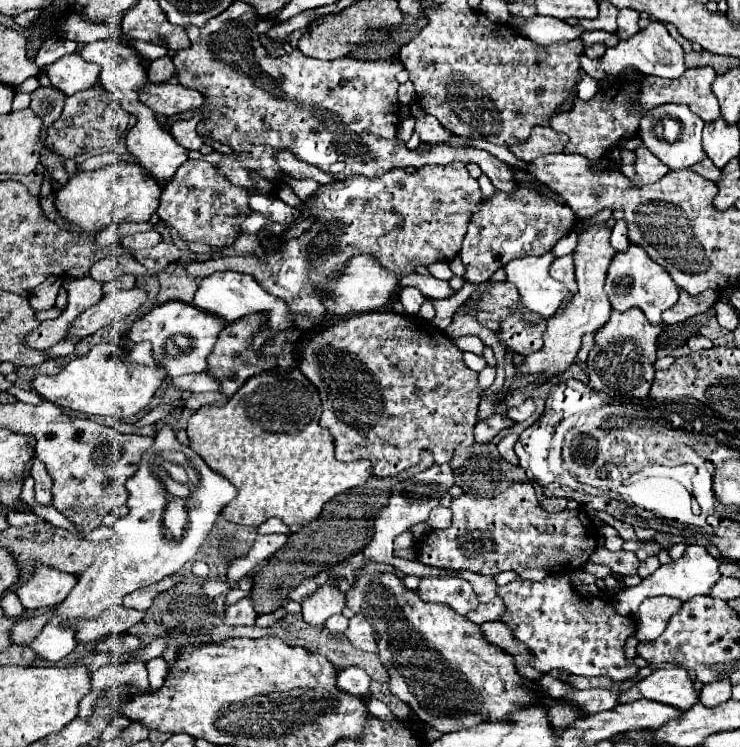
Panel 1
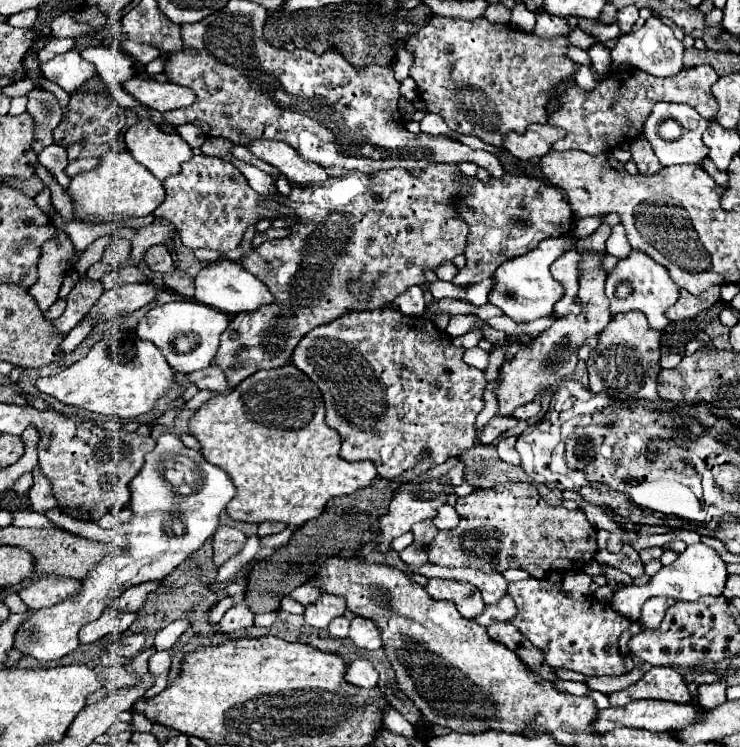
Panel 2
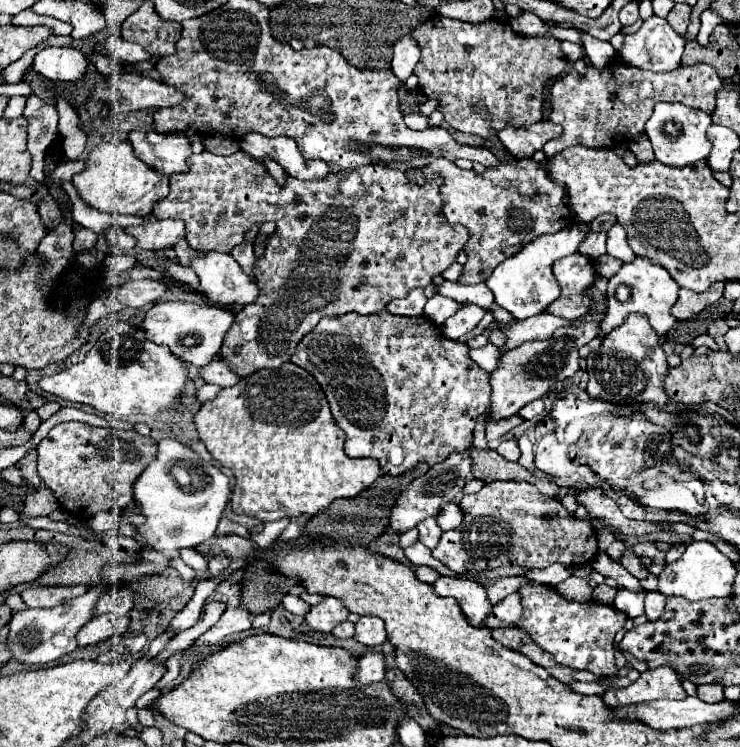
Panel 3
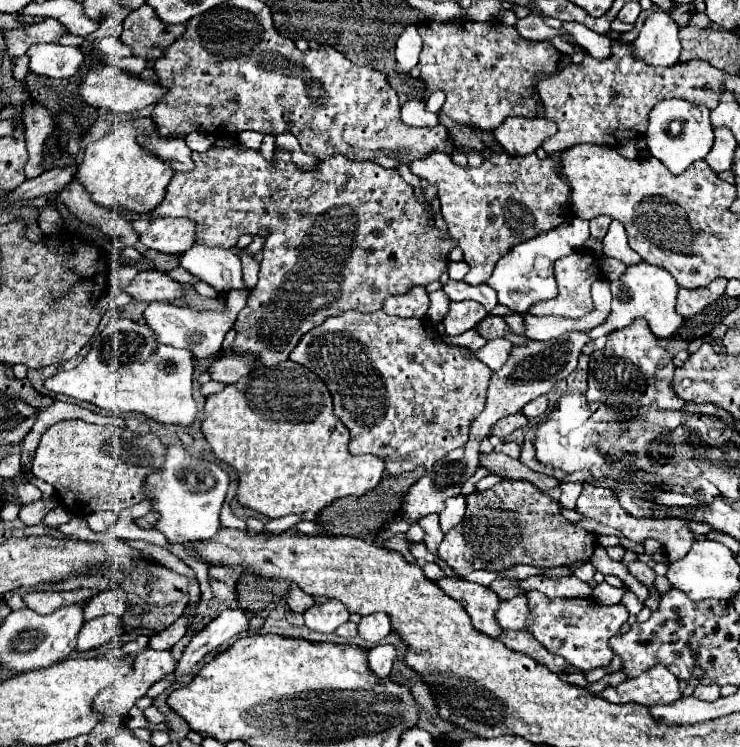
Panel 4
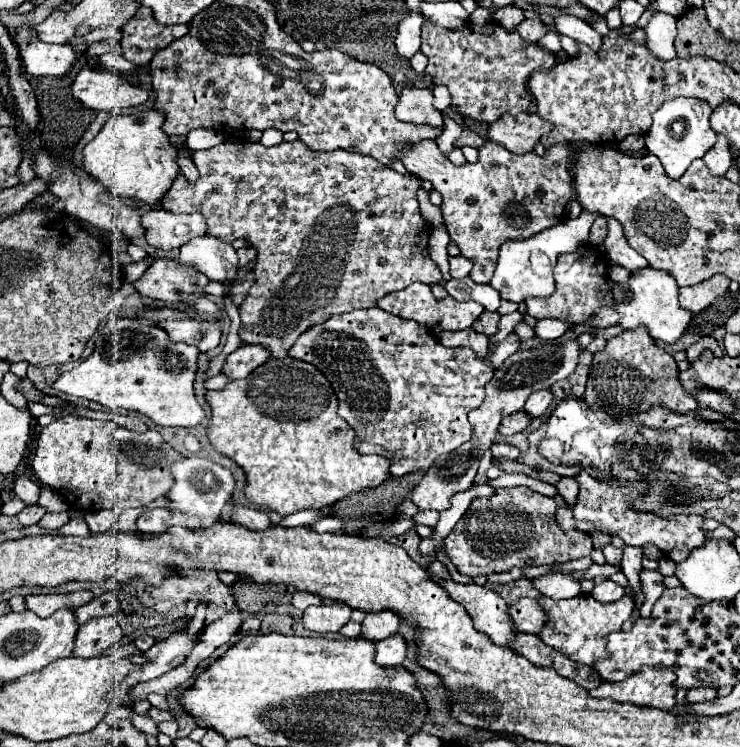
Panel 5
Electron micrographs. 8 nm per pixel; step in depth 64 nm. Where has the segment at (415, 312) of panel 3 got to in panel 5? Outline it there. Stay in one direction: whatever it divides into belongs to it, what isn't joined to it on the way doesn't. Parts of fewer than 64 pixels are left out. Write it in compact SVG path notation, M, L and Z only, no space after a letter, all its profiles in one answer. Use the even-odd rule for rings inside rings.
M420 282L408 286L404 290L400 290L400 292L392 292L388 296L384 296L384 300L380 300L378 306L384 312L390 312L390 314L400 316L400 318L412 318L412 320L416 320L420 324L428 324L430 328L436 326L436 322L438 322L442 330L452 330L452 332L470 328L478 320L478 316L484 312L484 306L478 304L478 302L458 302L458 300L452 300L450 296L444 298L444 300L436 300L432 296L430 286L428 284L424 286Z

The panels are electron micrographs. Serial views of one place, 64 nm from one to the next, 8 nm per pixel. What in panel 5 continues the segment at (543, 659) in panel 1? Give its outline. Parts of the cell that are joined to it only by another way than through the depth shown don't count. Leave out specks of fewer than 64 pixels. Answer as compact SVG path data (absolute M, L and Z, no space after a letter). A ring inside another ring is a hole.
M582 594L582 596L570 598L570 600L558 600L558 602L550 600L546 596L540 596L538 604L546 614L546 622L538 634L540 640L544 640L544 644L562 652L564 656L568 656L570 660L574 660L582 666L594 666L598 660L608 658L606 636L612 632L618 632L620 626L634 612L634 608L632 608L634 602L630 596L624 596L622 600L618 600L614 604L602 604L602 602L594 600L590 594Z

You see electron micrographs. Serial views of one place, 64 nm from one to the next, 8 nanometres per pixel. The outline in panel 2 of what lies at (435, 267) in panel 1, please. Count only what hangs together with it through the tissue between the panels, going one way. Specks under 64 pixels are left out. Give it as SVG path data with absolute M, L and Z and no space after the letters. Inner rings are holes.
M446 262L446 264L440 264L438 268L434 268L434 272L440 280L452 280L458 274L458 268L452 262Z

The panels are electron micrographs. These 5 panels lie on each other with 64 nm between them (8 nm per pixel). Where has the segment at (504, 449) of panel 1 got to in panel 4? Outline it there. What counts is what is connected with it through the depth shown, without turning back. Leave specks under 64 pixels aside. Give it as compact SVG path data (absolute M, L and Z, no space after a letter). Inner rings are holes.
M500 442L498 446L494 446L496 452L502 452L510 458L520 458L520 446L516 442Z

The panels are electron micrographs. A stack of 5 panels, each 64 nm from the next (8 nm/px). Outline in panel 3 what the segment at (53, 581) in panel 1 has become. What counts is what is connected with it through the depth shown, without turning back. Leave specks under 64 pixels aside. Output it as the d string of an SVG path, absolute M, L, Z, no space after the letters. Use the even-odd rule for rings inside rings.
M84 584L78 586L30 586L20 592L22 600L28 604L28 608L54 608L56 604L64 604L80 594L84 594L88 588Z

